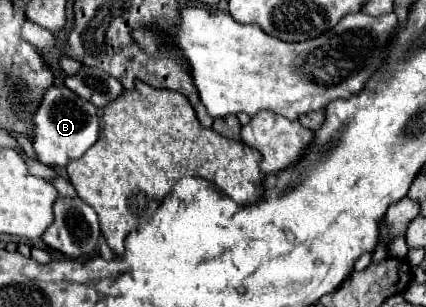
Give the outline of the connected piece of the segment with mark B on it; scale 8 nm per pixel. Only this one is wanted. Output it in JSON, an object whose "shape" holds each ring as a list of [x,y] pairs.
{"shape":[[[50,86],[32,116],[32,146],[36,158],[46,166],[66,166],[70,158],[80,158],[98,140],[96,106],[82,100],[66,86]]]}

